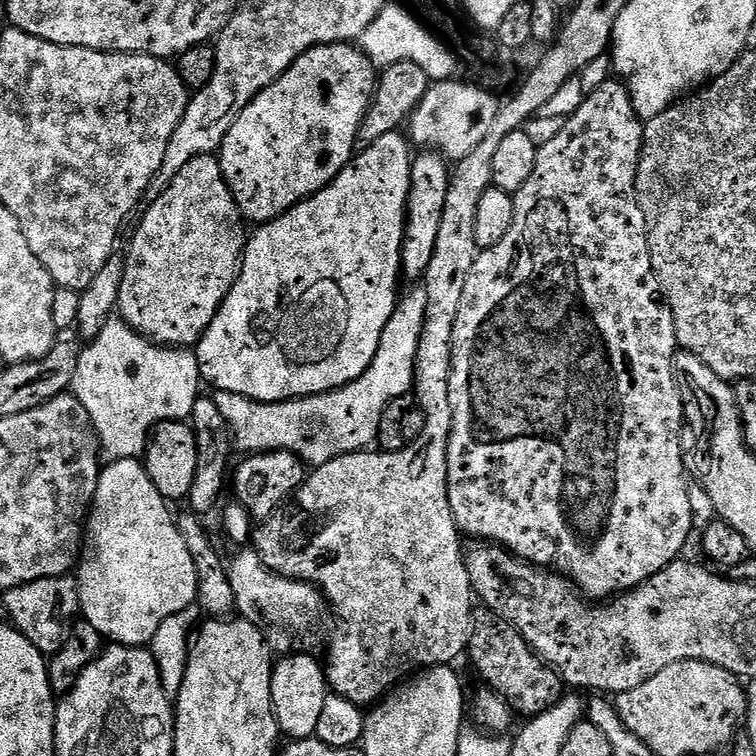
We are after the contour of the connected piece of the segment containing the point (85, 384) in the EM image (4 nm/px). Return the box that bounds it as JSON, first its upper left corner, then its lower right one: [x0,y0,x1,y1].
[70,318,201,461]

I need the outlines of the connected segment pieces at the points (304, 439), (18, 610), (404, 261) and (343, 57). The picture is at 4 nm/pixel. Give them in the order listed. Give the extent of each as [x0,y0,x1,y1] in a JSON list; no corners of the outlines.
[[214,286,428,468],[2,575,81,658],[400,150,451,281],[218,43,377,221]]

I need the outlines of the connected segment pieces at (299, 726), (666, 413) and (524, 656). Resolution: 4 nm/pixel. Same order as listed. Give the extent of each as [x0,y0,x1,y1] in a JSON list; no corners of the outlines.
[[272,654,330,741],[448,79,694,602],[467,606,566,718]]

